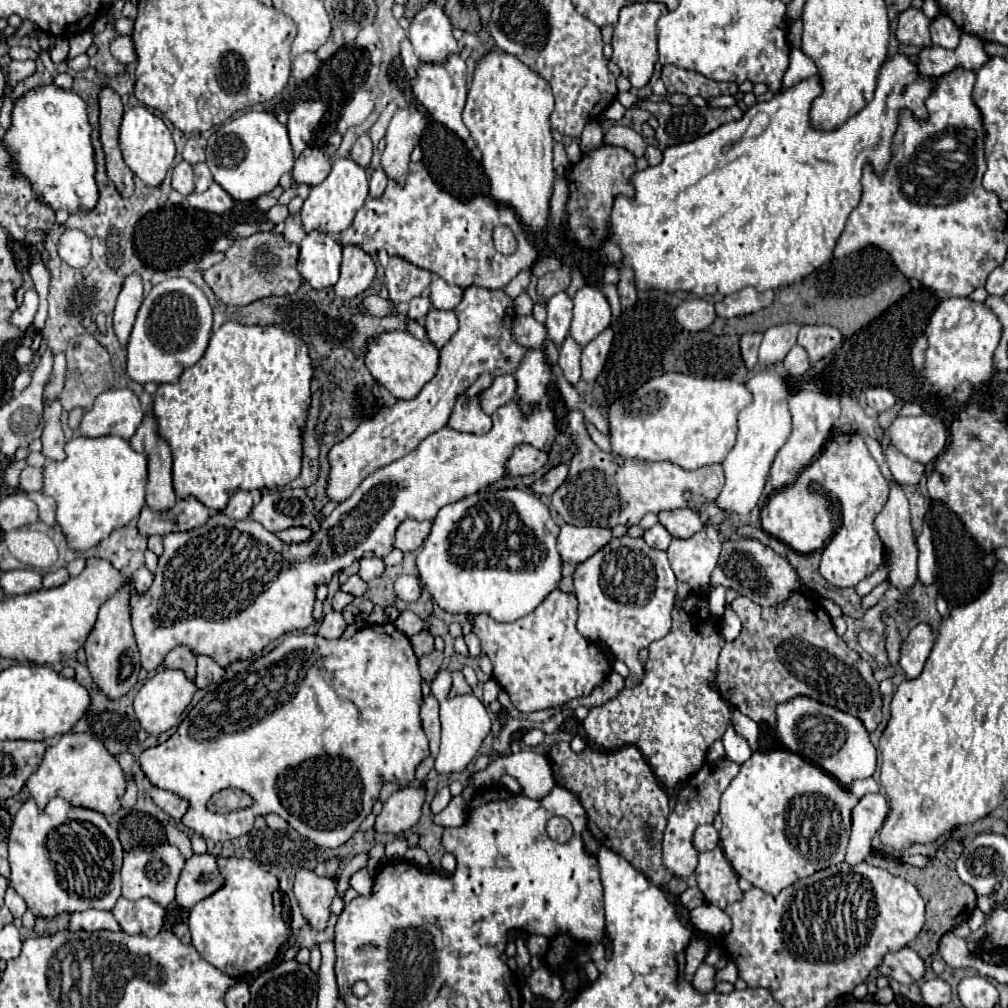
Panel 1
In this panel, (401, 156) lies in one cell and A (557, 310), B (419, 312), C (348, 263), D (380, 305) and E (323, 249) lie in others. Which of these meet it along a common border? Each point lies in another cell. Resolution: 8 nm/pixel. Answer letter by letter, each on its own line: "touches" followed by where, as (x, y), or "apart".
A: apart
B: apart
C: apart
D: apart
E: apart

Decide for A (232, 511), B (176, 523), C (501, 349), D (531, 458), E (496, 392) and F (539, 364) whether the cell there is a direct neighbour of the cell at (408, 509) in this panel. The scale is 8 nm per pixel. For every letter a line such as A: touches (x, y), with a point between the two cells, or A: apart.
A: touches (233, 518)
B: touches (189, 530)
C: touches (391, 462)
D: touches (520, 444)
E: touches (504, 404)
F: touches (531, 407)

